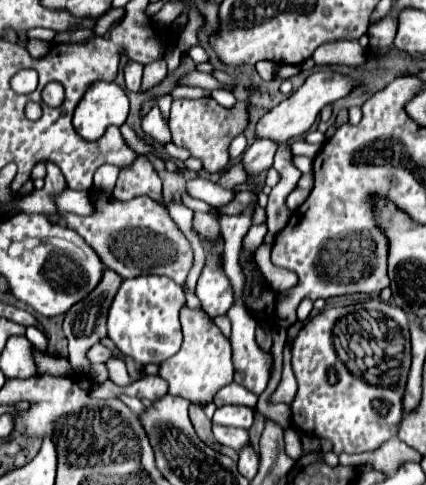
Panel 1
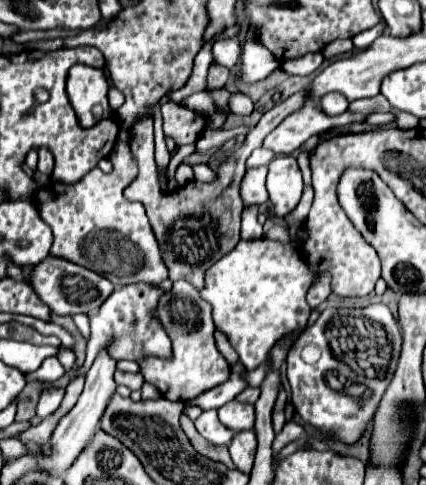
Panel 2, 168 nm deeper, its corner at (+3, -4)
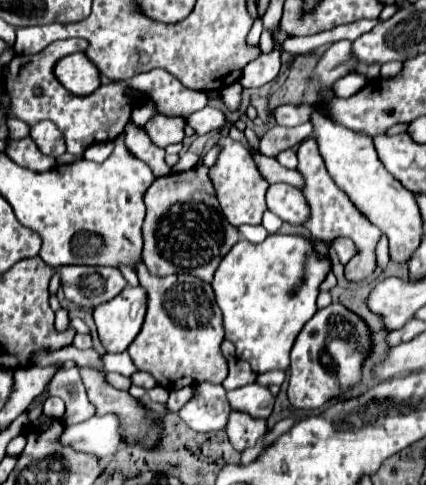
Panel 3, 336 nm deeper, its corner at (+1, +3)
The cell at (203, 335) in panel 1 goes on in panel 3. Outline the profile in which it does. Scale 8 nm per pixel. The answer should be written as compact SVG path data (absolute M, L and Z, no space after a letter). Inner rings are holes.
M137 265L137 275L147 291L145 323L127 349L137 369L151 373L167 391L197 385L199 381L223 383L227 377L227 361L219 349L223 325L211 285L193 275L153 277L145 265Z

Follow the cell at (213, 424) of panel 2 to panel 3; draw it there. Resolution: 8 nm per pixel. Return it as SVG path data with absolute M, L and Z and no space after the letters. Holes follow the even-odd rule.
M199 383L195 397L179 411L179 417L195 431L219 431L227 427L229 413L223 385Z

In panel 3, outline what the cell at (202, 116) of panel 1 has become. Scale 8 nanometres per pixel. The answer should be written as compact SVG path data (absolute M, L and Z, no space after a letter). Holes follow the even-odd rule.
M157 115L147 121L147 133L151 135L153 143L159 147L167 147L171 143L183 141L185 135L185 119L183 117L167 117L167 115Z

